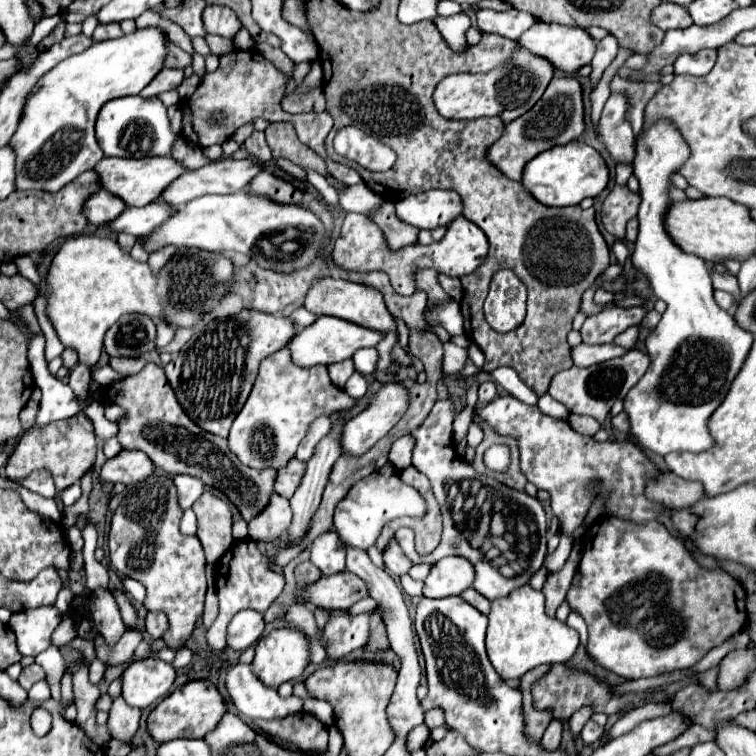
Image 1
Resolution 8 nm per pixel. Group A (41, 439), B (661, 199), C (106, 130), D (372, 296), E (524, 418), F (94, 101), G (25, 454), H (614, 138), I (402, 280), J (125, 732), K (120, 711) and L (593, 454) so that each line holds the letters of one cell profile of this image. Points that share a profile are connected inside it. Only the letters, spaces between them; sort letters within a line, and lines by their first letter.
A G
B
C
D
E L
F
H
I
J K

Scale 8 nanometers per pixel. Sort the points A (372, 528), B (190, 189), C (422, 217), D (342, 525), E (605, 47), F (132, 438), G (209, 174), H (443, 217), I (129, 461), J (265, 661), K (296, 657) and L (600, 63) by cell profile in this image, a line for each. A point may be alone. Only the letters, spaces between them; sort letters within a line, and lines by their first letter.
A D
B G
C H
E L
F
I
J K

